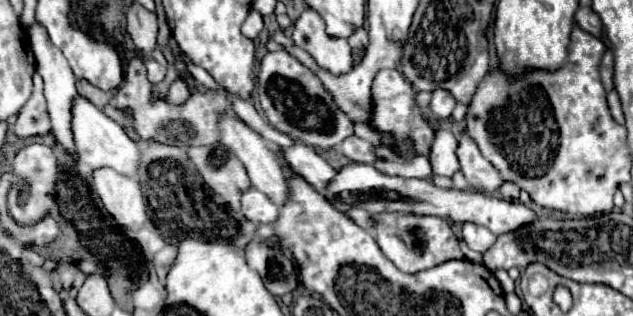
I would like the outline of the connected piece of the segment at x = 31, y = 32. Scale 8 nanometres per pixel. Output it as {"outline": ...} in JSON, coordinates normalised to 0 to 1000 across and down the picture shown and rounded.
{"outline":[[[58,66],[43,92],[43,117],[49,136],[49,155],[55,168],[58,187],[58,231],[68,244],[71,256],[71,313],[74,313],[74,345],[77,345],[77,370],[81,370],[81,415],[87,427],[87,440],[106,472],[106,478],[118,478],[118,453],[115,453],[115,421],[112,421],[112,332],[115,313],[122,301],[118,282],[118,237],[106,199],[106,187],[100,180],[96,155],[84,149],[71,85],[65,85]]]}

